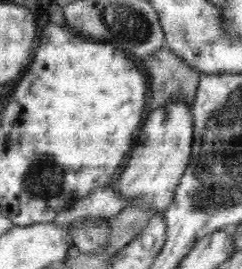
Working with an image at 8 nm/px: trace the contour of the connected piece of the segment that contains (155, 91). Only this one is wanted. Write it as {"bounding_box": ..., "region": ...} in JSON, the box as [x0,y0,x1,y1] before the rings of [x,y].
{"bounding_box":[141,47,201,113],"region":[[[162,47],[154,55],[150,55],[150,59],[142,62],[141,68],[150,83],[150,91],[153,94],[150,95],[150,103],[148,103],[146,113],[150,113],[154,109],[160,109],[168,101],[185,101],[189,107],[194,105],[201,76],[200,72],[189,67],[167,47]]]}

